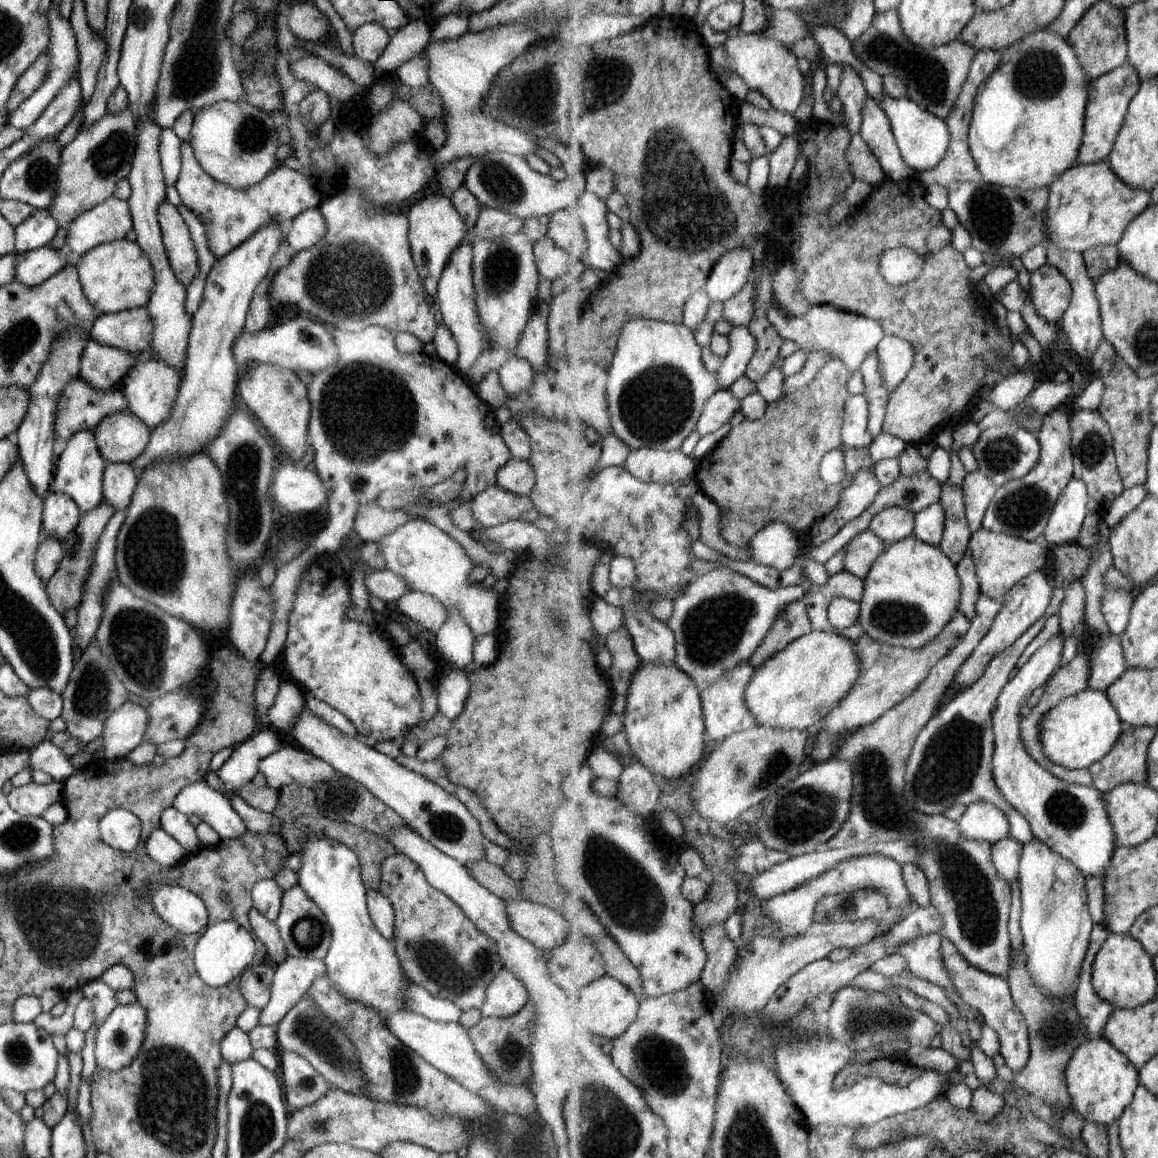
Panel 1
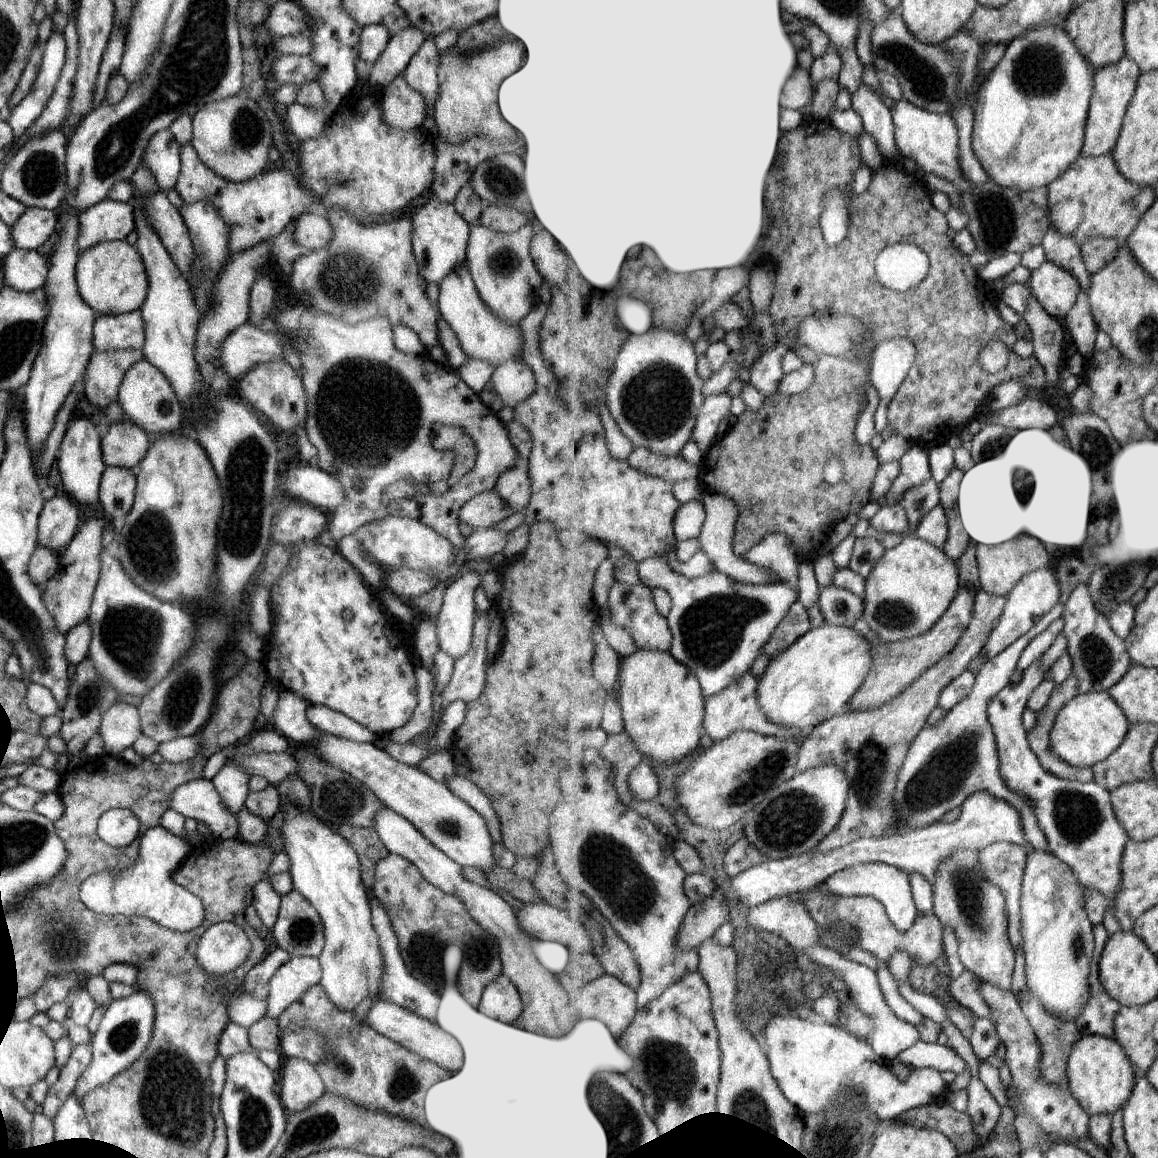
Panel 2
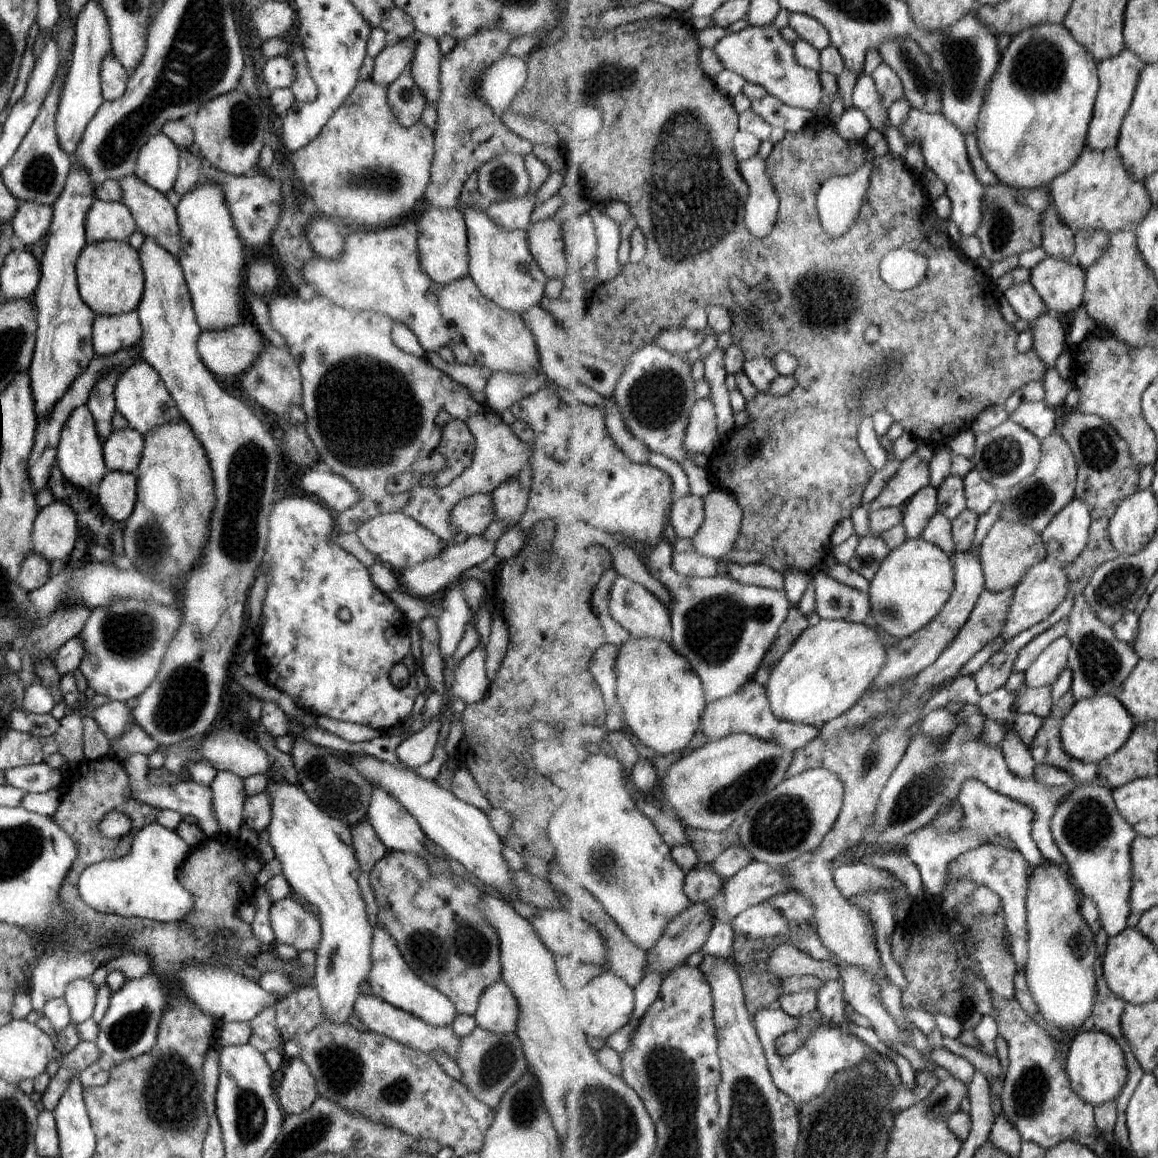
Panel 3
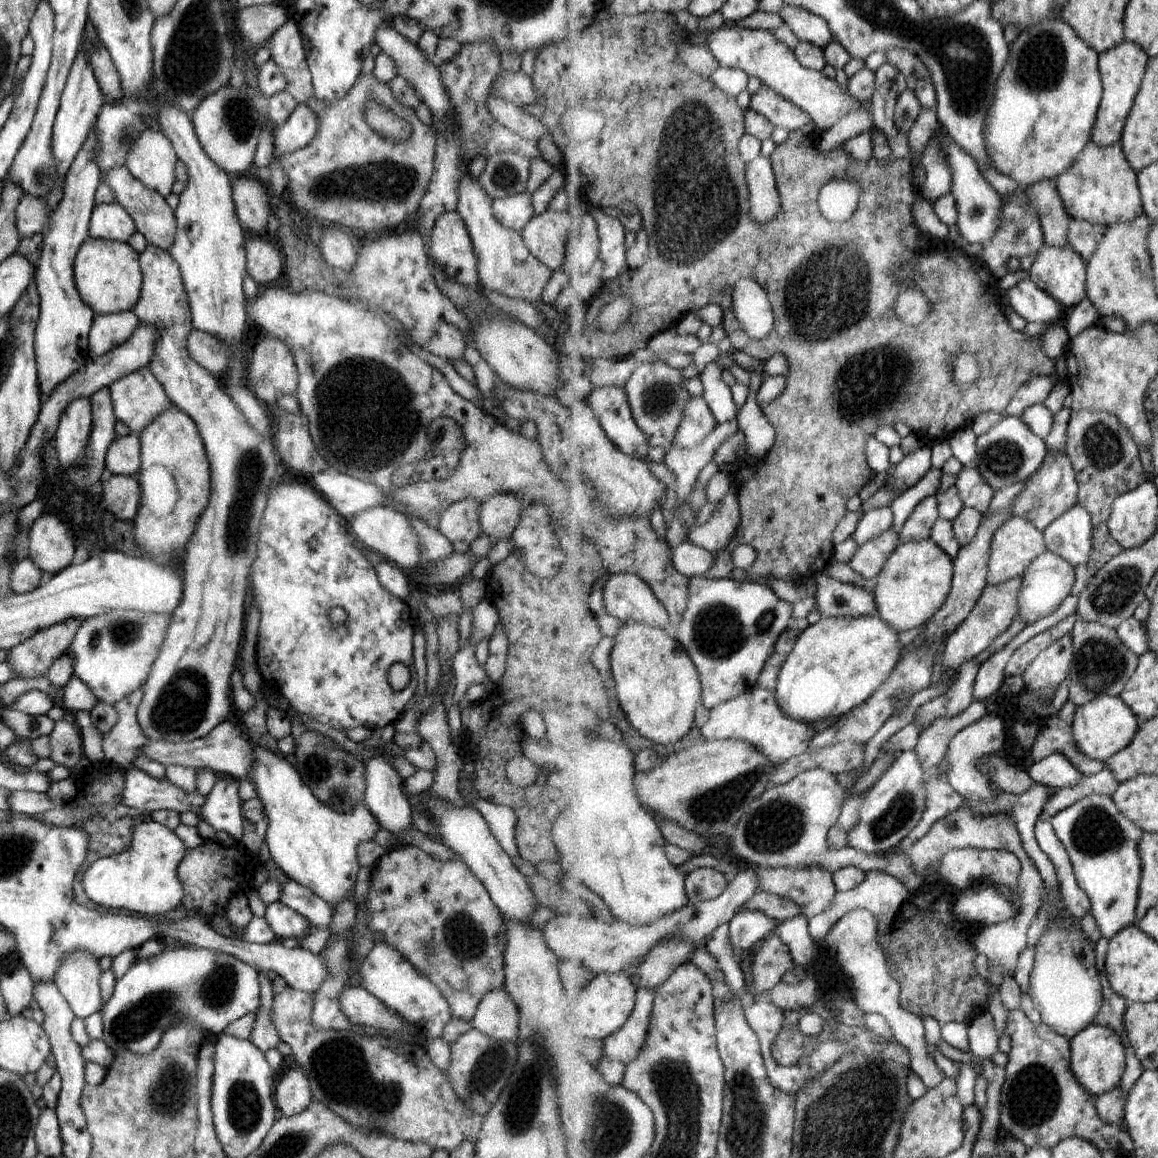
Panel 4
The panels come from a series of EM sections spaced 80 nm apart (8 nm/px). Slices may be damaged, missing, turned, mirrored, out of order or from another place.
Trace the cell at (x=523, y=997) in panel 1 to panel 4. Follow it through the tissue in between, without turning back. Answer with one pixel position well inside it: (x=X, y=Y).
(x=497, y=1017)

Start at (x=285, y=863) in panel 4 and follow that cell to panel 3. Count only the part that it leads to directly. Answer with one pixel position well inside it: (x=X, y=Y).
(x=316, y=851)

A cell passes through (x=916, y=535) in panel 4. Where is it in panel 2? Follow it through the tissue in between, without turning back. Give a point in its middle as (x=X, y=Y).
(x=917, y=501)

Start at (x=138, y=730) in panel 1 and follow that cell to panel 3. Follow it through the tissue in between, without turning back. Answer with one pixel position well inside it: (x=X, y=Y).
(x=114, y=719)

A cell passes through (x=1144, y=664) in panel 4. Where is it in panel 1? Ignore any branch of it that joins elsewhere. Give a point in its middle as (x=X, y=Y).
(x=1147, y=698)

